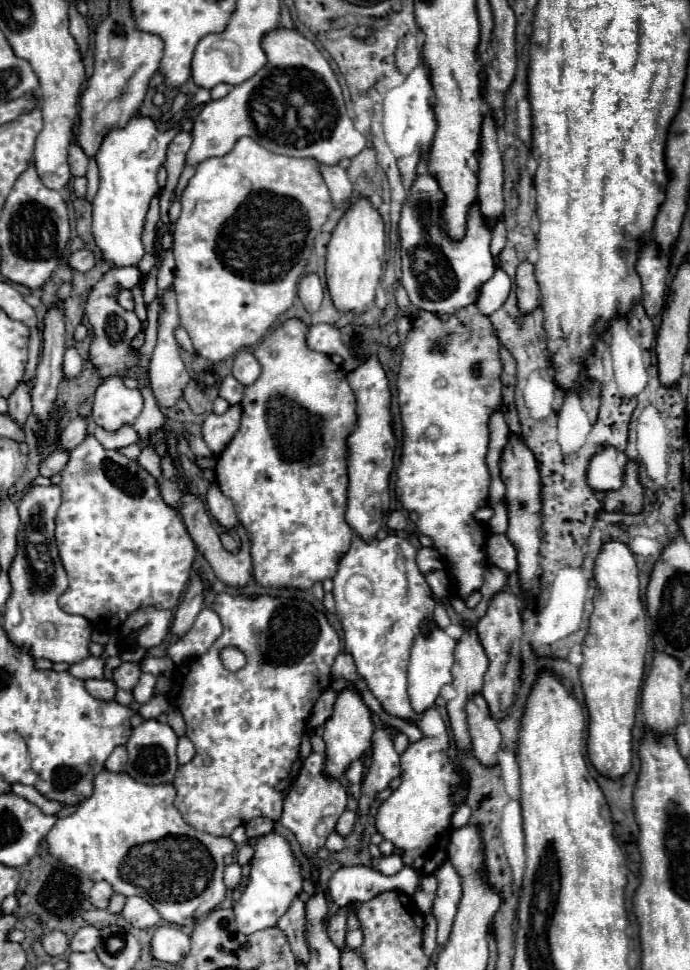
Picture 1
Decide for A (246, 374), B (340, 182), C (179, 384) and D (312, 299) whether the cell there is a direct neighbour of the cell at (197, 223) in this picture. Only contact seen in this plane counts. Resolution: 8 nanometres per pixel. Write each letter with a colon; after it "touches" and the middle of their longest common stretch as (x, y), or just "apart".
A: touches (241, 350)
B: touches (326, 185)
C: touches (177, 305)
D: touches (297, 287)

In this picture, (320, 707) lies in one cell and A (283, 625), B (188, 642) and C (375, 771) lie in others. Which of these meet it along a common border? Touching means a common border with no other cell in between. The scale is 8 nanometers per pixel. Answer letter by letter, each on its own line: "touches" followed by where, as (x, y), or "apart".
A: touches (312, 709)
B: apart
C: apart

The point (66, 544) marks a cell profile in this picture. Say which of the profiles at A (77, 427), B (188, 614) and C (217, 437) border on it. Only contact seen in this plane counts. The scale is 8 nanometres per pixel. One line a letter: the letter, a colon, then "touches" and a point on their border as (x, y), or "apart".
A: touches (79, 444)
B: touches (185, 588)
C: apart

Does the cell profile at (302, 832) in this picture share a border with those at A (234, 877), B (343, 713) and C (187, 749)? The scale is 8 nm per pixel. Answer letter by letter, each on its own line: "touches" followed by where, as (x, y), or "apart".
A: apart
B: touches (324, 771)
C: apart

